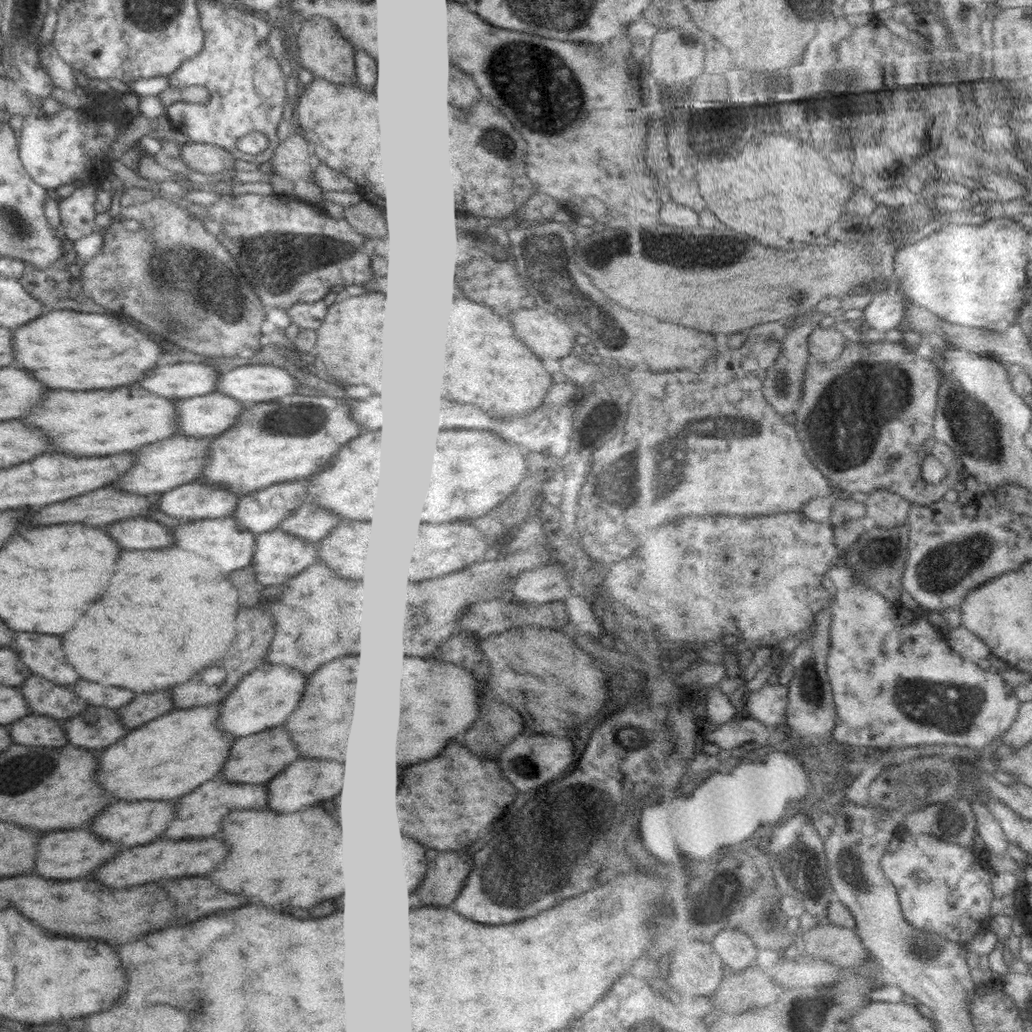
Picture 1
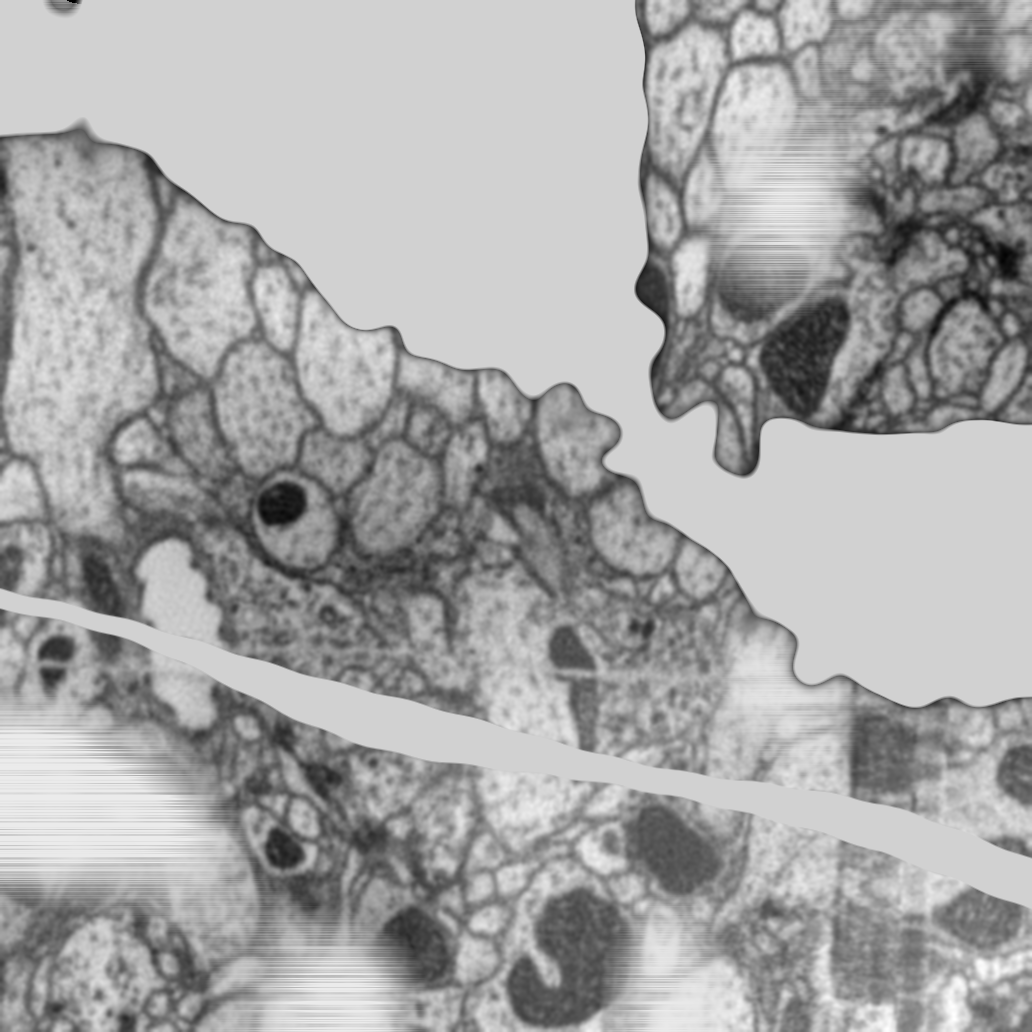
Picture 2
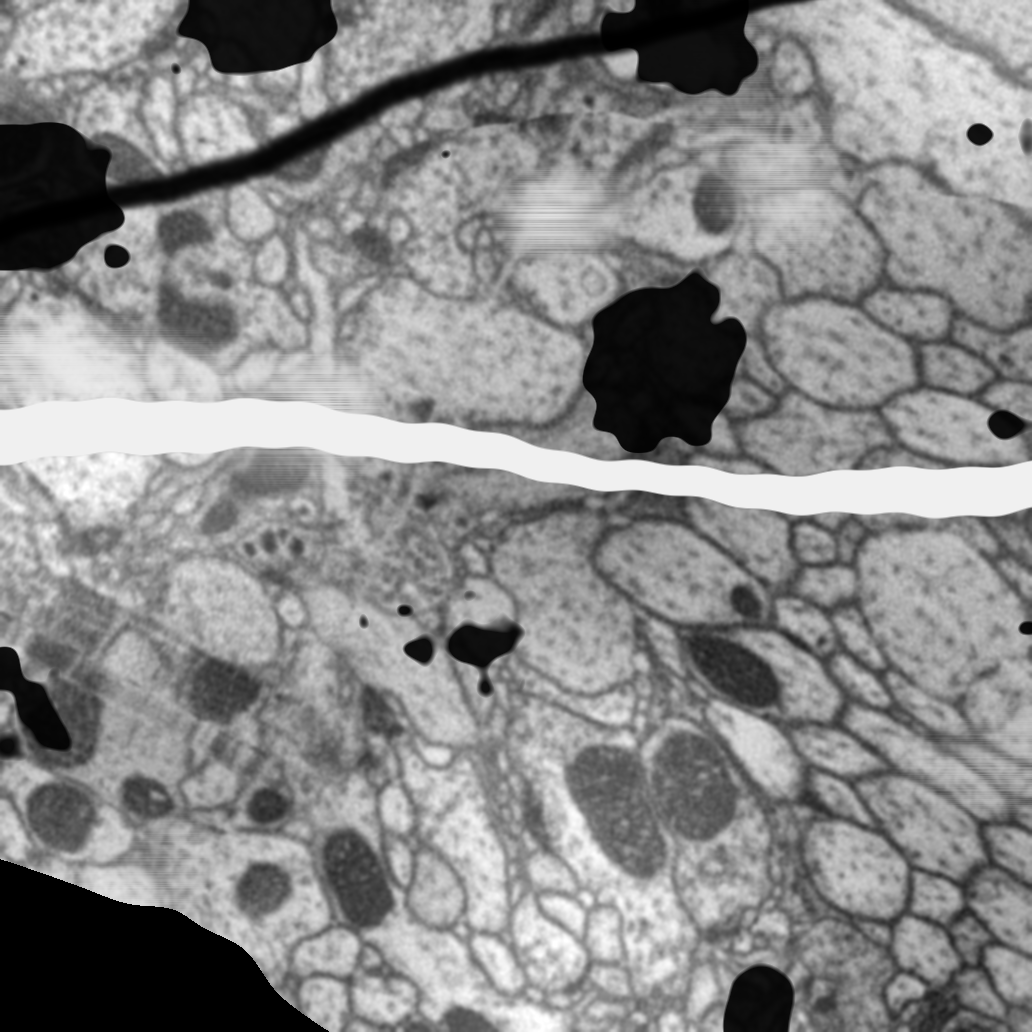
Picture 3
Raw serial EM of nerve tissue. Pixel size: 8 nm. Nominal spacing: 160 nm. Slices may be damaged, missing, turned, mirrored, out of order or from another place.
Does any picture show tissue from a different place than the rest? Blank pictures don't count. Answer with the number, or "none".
none

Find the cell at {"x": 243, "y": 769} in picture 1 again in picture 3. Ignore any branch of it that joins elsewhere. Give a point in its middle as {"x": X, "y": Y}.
{"x": 946, "y": 365}

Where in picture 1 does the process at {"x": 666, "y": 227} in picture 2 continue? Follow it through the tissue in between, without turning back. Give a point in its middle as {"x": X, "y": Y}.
{"x": 211, "y": 416}

